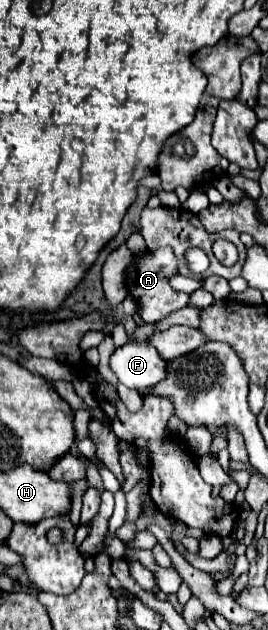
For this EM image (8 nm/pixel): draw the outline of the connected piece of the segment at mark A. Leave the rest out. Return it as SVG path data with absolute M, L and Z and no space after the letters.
M161 247L157 251L149 251L145 257L133 257L133 263L127 269L127 277L125 277L125 285L129 295L135 299L137 307L139 307L139 315L147 325L155 325L161 319L165 319L169 313L179 311L183 307L189 305L189 295L187 293L179 293L169 285L169 279L175 277L177 271L177 257L173 255L171 247Z

